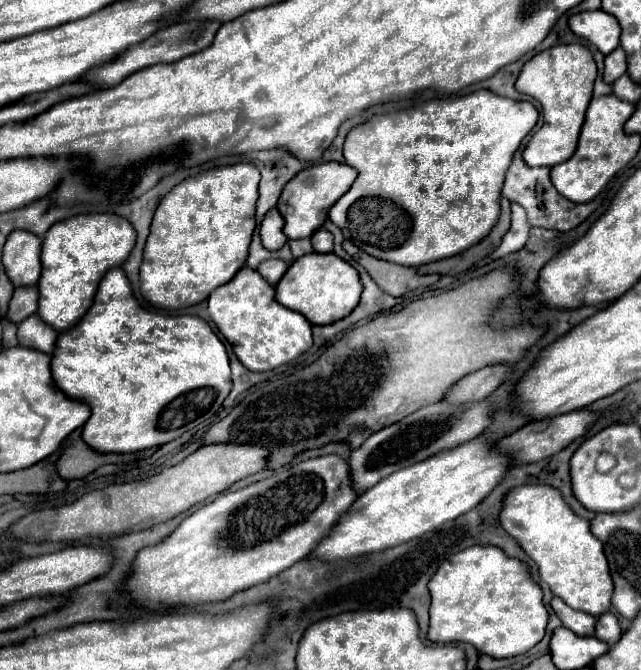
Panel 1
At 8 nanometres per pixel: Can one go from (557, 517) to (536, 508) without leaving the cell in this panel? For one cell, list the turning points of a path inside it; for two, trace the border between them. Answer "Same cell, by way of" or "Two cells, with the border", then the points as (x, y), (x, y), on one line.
Same cell, by way of (547, 515)

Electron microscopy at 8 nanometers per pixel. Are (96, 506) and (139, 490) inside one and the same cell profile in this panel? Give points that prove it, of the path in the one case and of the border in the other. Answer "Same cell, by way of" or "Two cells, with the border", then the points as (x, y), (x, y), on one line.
Same cell, by way of (115, 491)

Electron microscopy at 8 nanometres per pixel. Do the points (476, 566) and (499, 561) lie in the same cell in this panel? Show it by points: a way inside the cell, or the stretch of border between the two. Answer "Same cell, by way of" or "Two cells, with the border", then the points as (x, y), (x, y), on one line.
Same cell, by way of (476, 571)

